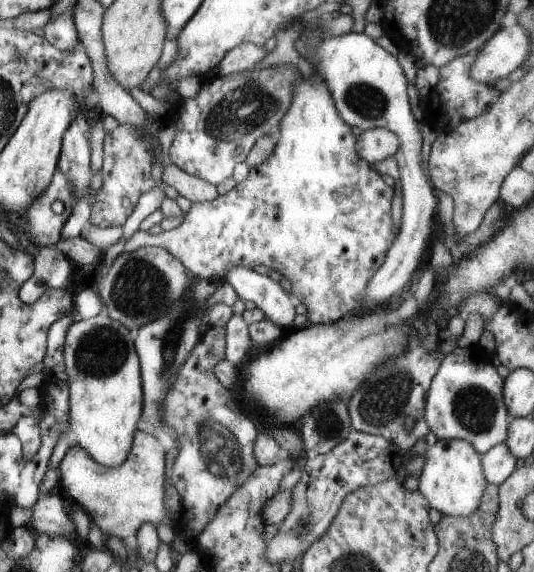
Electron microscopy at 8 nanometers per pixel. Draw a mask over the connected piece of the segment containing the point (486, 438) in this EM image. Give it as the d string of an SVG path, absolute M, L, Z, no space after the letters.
M478 346L460 348L446 356L426 393L424 421L438 439L462 439L473 444L481 455L508 436L511 416L502 398L504 379Z

